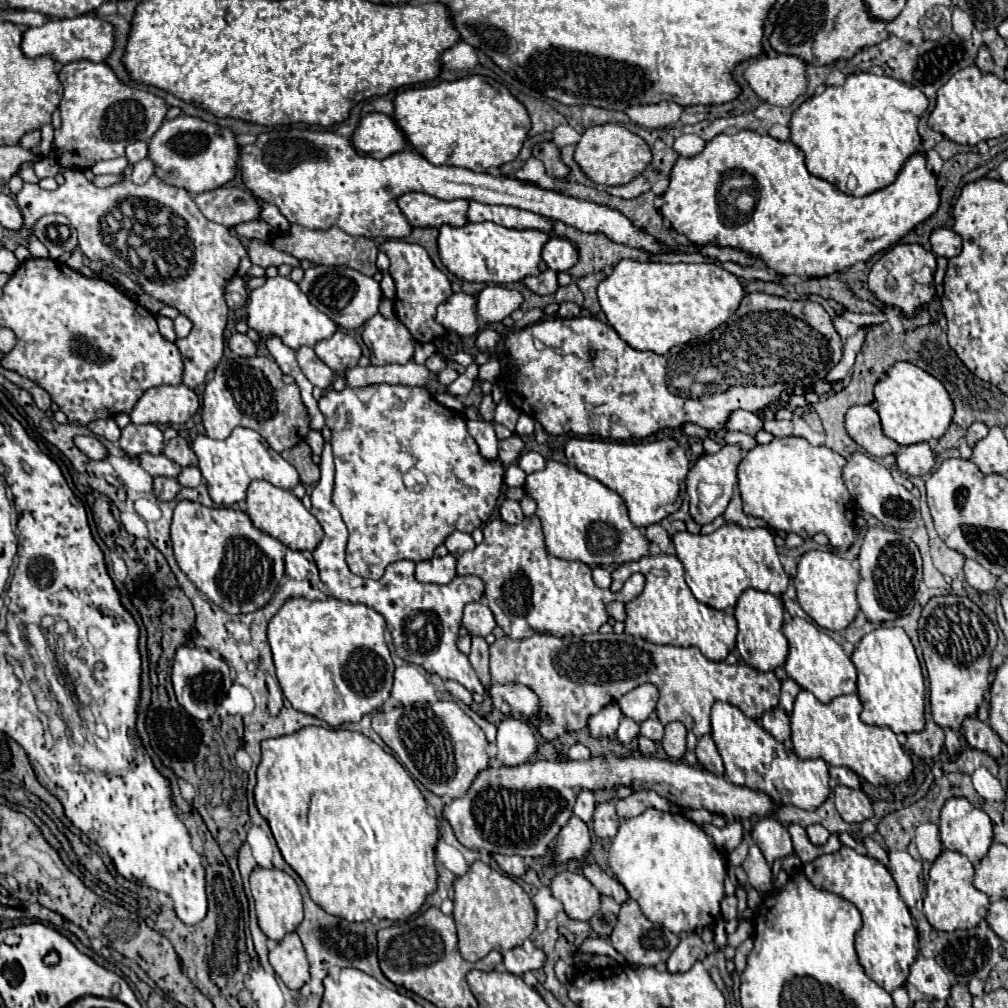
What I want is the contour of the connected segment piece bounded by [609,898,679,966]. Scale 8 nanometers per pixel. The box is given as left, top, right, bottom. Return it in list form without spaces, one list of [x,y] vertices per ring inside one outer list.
[[[627,898],[627,902],[621,904],[619,916],[617,916],[617,924],[609,936],[613,948],[629,962],[629,964],[637,964],[637,966],[655,966],[659,962],[665,962],[669,958],[669,954],[675,950],[675,946],[679,944],[679,936],[665,930],[663,926],[657,926],[653,922],[649,922],[639,904],[631,898]]]

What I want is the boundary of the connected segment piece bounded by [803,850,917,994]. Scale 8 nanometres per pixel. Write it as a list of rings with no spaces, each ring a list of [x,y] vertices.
[[[851,850],[847,852],[849,854],[841,858],[839,872],[835,876],[833,876],[833,854],[819,856],[817,860],[805,864],[803,870],[809,876],[809,880],[817,884],[817,888],[835,892],[857,906],[857,910],[863,916],[863,928],[855,936],[859,962],[865,968],[865,974],[891,994],[895,988],[907,982],[909,968],[917,956],[915,948],[917,930],[913,926],[909,908],[905,906],[905,902],[897,892],[897,884],[893,884],[893,876],[889,876],[889,870],[875,858],[851,856]]]

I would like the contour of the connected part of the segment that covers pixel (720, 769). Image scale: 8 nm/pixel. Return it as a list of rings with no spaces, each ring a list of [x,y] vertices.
[[[705,734],[703,738],[699,738],[697,748],[695,748],[695,754],[697,754],[699,764],[705,770],[709,770],[709,772],[713,772],[717,776],[723,776],[725,774],[725,766],[723,766],[723,760],[721,760],[721,754],[717,752],[717,746],[715,746],[711,734]]]

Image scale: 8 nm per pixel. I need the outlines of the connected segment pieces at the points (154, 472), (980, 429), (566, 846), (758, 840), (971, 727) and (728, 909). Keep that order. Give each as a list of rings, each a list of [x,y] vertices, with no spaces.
[[[143,452],[139,456],[139,462],[151,476],[177,478],[181,474],[181,466],[177,462],[173,462],[173,460],[169,460],[165,454],[147,454],[147,452]]]
[[[973,422],[969,426],[969,430],[967,430],[967,442],[969,442],[969,446],[975,446],[975,442],[981,440],[981,438],[985,438],[987,432],[989,432],[989,426],[985,422]]]
[[[571,816],[565,830],[559,832],[559,846],[557,846],[555,862],[567,862],[571,858],[583,858],[585,852],[589,850],[589,846],[591,846],[591,842],[589,842],[587,824],[581,818]]]
[[[761,818],[755,824],[751,836],[755,844],[761,848],[767,864],[773,864],[775,860],[783,860],[793,854],[791,836],[787,828],[775,818]]]
[[[969,716],[965,718],[963,722],[963,734],[965,734],[965,740],[969,742],[971,748],[977,748],[977,750],[983,750],[987,754],[991,754],[993,758],[1001,756],[1001,738],[991,730],[991,726],[987,722],[981,722],[979,718],[975,716]]]
[[[725,896],[725,898],[721,900],[720,908],[721,914],[723,914],[727,920],[737,918],[737,898],[735,898],[735,896]]]

